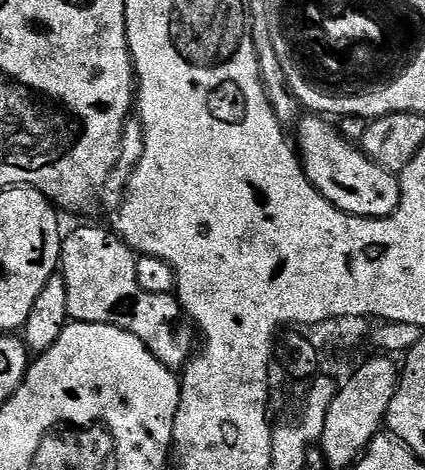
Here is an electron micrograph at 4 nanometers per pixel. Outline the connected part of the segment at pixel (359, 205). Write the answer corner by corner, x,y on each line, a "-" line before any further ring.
309,115
302,116
299,124
296,126
295,132
297,132
297,141
295,137
295,145
299,150
299,156
301,158
301,167
305,170
305,174
307,175
307,179
311,184
313,184
316,189
320,191
321,194
325,196
325,198
331,202
336,209
341,210
342,214
348,215
353,219
376,219
379,217
390,217
393,212
399,207
399,203
401,202
401,183
400,180
394,174
390,173
388,169
382,167
382,165
376,165
374,161
371,160
367,156
364,151
361,150
354,142
349,141
346,137
341,134
340,128
336,124
333,125
332,120
326,119
324,116
316,115
317,117
309,117

